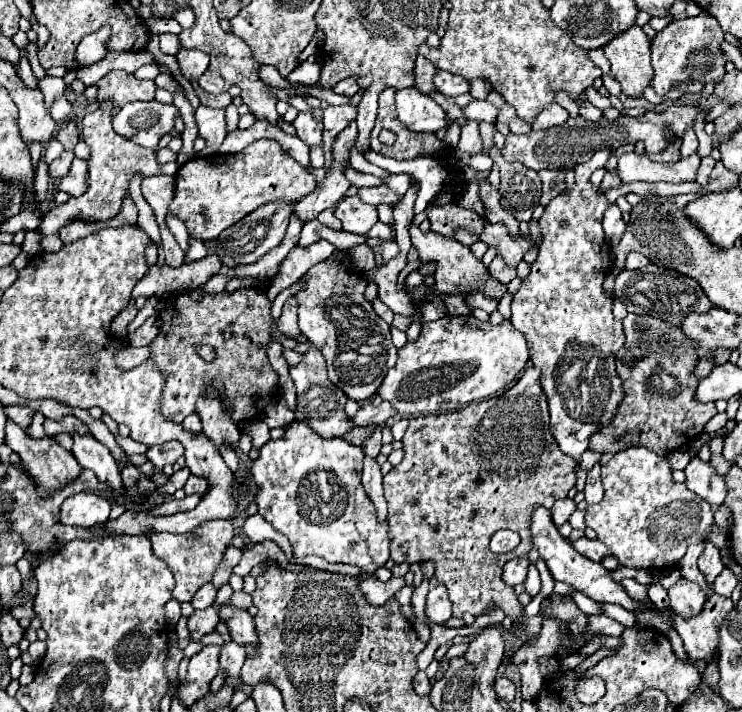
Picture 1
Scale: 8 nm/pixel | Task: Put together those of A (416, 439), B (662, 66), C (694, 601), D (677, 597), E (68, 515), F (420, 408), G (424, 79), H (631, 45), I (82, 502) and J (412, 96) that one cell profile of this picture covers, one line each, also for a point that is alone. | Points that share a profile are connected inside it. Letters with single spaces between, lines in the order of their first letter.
A
B
C D
E I
F
G
H
J

